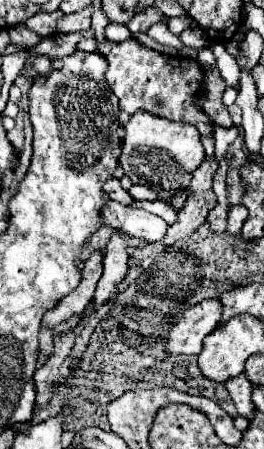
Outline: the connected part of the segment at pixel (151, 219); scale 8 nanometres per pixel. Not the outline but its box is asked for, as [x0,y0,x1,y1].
[102,201,170,245]

